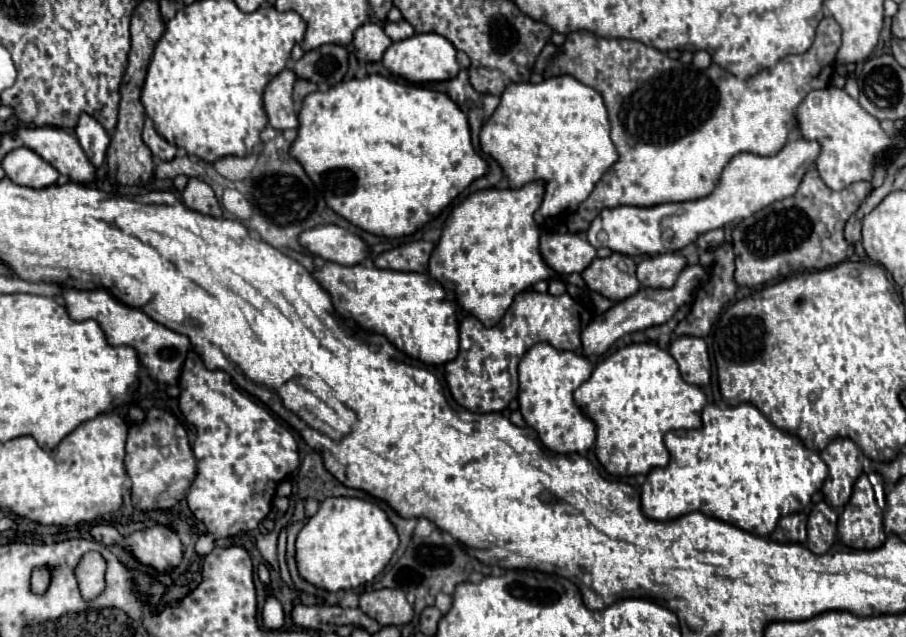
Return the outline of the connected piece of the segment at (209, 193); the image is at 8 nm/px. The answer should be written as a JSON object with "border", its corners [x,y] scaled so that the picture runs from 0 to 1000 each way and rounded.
{"border":[[[210,281],[208,284],[205,297],[201,300],[201,312],[203,312],[203,322],[212,331],[234,338],[234,341],[245,341],[243,319],[241,319],[234,294],[227,290],[221,281]]]}

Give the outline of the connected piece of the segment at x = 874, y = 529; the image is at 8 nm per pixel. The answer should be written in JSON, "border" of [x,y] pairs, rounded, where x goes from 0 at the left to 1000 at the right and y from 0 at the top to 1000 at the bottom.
{"border":[[[964,741],[956,749],[951,743],[947,749],[947,755],[943,758],[943,771],[940,771],[938,786],[934,790],[932,802],[925,812],[925,843],[927,843],[927,849],[932,856],[940,859],[940,862],[969,862],[976,852],[976,846],[978,846],[975,827],[975,802],[977,794],[978,777],[971,744]]]}

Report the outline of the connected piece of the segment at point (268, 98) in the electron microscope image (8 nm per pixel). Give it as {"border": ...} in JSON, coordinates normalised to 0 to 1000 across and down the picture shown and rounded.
{"border":[[[313,108],[291,140],[291,174],[296,181],[296,196],[305,206],[329,199],[329,184],[322,165],[325,127],[327,118],[320,108]]]}

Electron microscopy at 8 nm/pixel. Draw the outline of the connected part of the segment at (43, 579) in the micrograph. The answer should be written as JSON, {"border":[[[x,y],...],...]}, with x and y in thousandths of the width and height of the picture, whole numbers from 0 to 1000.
{"border":[[[40,890],[33,906],[33,928],[40,934],[49,934],[55,918],[55,903],[57,903],[55,890]]]}

